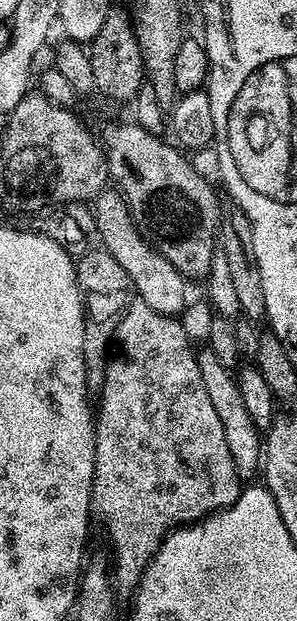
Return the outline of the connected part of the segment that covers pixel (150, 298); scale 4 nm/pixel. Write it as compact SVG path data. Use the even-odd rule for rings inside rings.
M101 191L94 200L94 215L96 218L95 235L100 235L103 251L112 255L114 262L119 262L122 270L130 274L130 282L138 297L139 303L150 306L152 310L158 310L163 316L179 317L184 308L184 284L185 276L158 250L154 250L142 238L142 234L136 229L136 223L132 220L130 210L126 206L123 196L119 191Z

